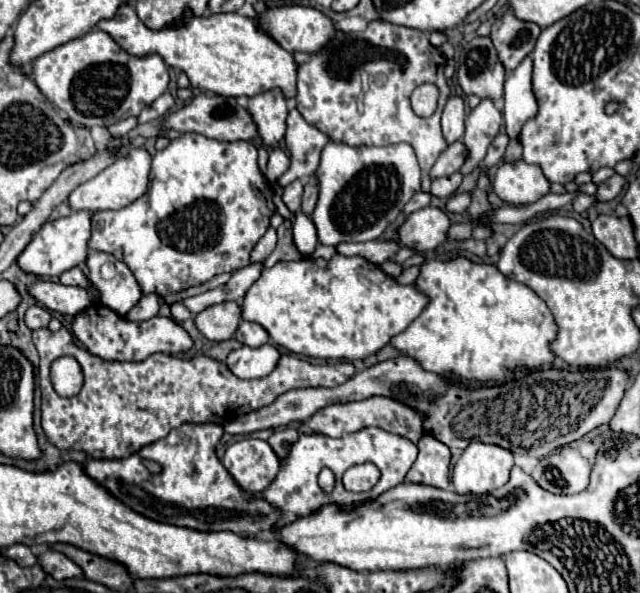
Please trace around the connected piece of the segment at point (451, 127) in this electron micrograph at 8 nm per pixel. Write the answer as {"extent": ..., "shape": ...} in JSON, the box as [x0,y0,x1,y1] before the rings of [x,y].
{"extent":[442,95,466,143],"shape":[[[450,95],[446,105],[444,105],[444,113],[442,113],[442,133],[444,133],[444,139],[448,143],[462,139],[464,117],[466,117],[464,99],[460,95]]]}

